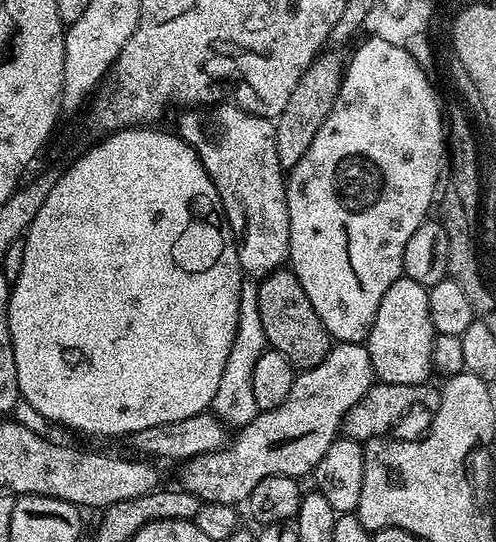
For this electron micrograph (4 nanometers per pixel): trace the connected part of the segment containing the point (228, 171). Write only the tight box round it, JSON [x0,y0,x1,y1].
[177,105,289,277]

